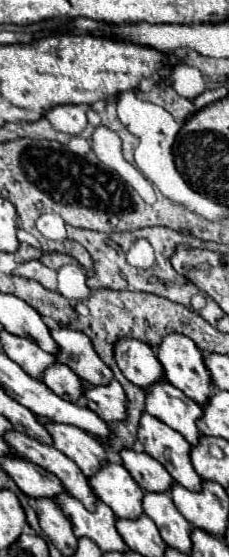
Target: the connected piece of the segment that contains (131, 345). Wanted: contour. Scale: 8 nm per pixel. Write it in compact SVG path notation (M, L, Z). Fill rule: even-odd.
M119 338L115 342L115 360L125 378L141 388L149 388L155 380L163 380L163 366L151 346L135 338Z

